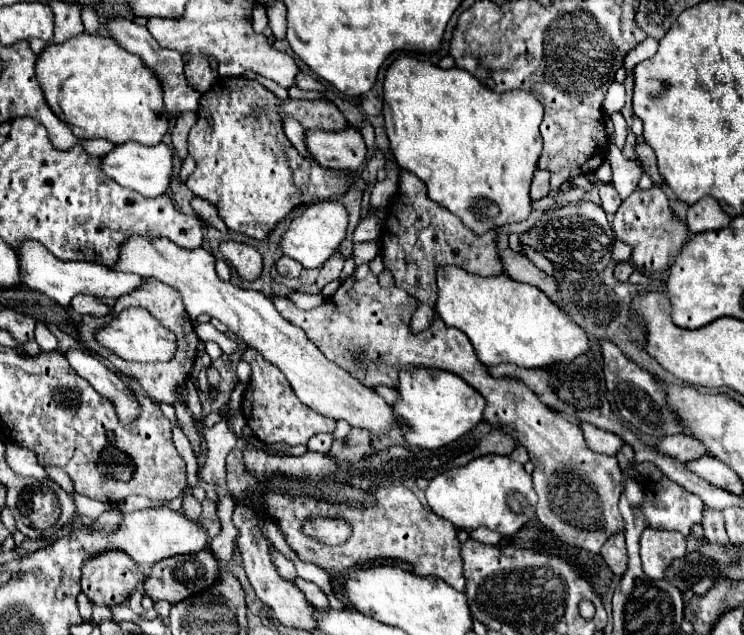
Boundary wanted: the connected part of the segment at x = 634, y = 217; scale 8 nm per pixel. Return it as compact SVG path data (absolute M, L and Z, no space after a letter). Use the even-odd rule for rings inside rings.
M652 186L650 190L636 190L632 192L632 196L628 196L622 206L618 208L618 212L614 214L614 224L612 224L616 238L632 244L632 258L638 266L646 268L646 270L668 270L668 266L672 264L674 256L680 254L680 248L684 246L684 242L690 238L688 228L672 218L672 210L668 204L668 198L664 194L662 188Z

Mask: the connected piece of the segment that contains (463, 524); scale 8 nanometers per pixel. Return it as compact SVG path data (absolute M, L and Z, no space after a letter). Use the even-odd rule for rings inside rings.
M500 454L480 456L476 460L470 460L464 468L452 468L452 472L442 472L440 476L434 476L428 482L424 494L430 510L440 518L450 520L456 528L474 530L478 526L488 526L490 530L500 532L504 536L518 532L534 516L534 508L536 508L536 492L532 486L532 476L524 470L520 462L514 462L510 456L500 456Z

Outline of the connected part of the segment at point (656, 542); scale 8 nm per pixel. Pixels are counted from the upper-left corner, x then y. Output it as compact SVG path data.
M646 528L640 538L640 556L644 574L652 580L664 580L664 572L672 566L672 560L686 554L686 538L680 532L664 532Z

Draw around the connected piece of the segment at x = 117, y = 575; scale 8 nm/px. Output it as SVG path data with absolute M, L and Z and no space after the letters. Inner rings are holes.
M112 550L98 554L90 558L84 568L82 568L82 592L88 596L98 606L112 606L112 604L122 604L124 600L130 598L130 594L136 590L138 584L144 584L148 574L124 552Z

